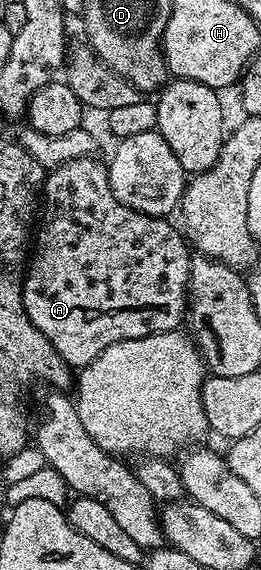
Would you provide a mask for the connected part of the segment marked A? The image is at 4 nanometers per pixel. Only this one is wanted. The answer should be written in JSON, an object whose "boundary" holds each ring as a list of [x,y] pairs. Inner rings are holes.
{"boundary":[[[90,155],[77,156],[75,159],[67,160],[63,164],[58,164],[46,172],[43,180],[43,190],[41,192],[41,218],[37,223],[39,236],[34,236],[33,250],[29,255],[29,262],[25,267],[25,278],[23,281],[23,300],[25,309],[29,313],[29,321],[49,337],[53,349],[64,359],[68,367],[72,369],[82,369],[89,366],[99,354],[109,345],[117,345],[117,341],[126,339],[140,339],[146,335],[156,335],[162,331],[174,331],[180,326],[179,322],[184,322],[189,311],[189,296],[187,286],[189,285],[189,269],[191,268],[192,248],[186,238],[181,234],[180,228],[170,223],[171,219],[160,217],[155,213],[147,214],[127,207],[114,196],[113,189],[110,188],[110,177],[108,175],[108,164],[98,163],[97,158]]]}

